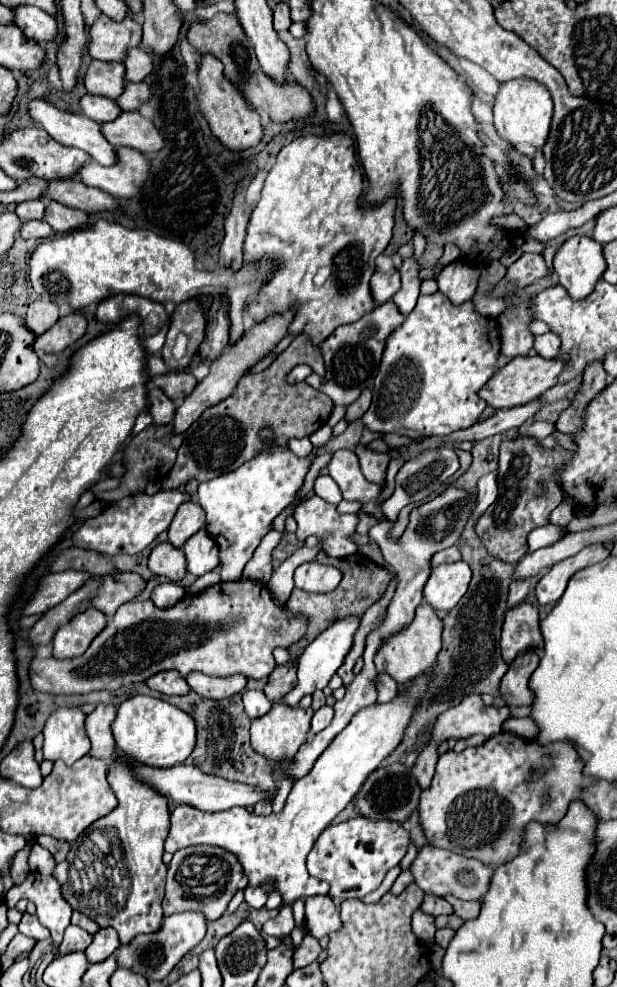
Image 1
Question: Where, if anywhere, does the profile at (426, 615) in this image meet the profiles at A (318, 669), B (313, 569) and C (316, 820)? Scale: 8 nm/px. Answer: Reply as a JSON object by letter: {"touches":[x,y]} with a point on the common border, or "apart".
{"A":"apart","B":"apart","C":{"touches":[420,674]}}

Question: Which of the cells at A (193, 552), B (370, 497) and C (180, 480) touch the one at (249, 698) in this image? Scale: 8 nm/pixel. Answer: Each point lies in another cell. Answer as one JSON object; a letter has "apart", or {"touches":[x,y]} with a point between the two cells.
{"A":"apart","B":"apart","C":"apart"}

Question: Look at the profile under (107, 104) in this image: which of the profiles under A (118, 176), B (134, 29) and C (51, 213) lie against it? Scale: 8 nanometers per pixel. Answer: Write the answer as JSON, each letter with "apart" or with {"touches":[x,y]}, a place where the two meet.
{"A":"apart","B":"apart","C":"apart"}

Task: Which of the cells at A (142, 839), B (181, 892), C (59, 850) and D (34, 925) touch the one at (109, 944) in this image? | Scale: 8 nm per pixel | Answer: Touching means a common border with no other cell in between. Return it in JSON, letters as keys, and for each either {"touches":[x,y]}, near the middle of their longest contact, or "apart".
{"A":{"touches":[115,930]},"B":"apart","C":"apart","D":"apart"}

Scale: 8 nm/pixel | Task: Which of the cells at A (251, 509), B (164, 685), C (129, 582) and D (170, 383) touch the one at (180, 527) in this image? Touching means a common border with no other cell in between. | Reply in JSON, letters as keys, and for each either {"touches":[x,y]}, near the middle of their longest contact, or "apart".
{"A":{"touches":[202,509]},"B":"apart","C":"apart","D":"apart"}

